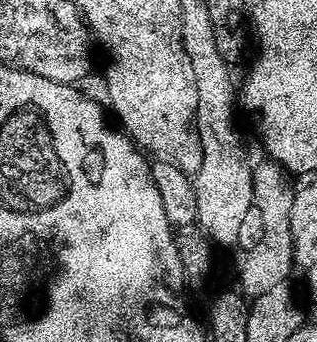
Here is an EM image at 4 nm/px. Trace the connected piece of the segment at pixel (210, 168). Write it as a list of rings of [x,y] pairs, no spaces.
[[[204,52],[200,53],[200,55],[198,55],[195,58],[193,66],[195,67],[195,83],[197,84],[197,120],[195,124],[197,127],[197,134],[199,135],[199,143],[201,144],[201,162],[199,163],[199,167],[197,168],[196,173],[192,174],[191,177],[193,183],[193,194],[195,195],[195,211],[197,212],[196,224],[198,226],[201,225],[200,232],[204,234],[204,236],[207,237],[214,246],[218,247],[218,245],[233,245],[237,241],[237,232],[239,232],[240,229],[244,227],[245,220],[248,219],[249,213],[251,217],[251,210],[254,208],[253,203],[254,166],[252,164],[249,165],[249,157],[247,154],[245,154],[245,149],[243,146],[241,146],[241,141],[239,138],[237,138],[236,131],[233,130],[233,111],[227,105],[229,101],[229,93],[227,91],[227,85],[229,83],[230,66],[227,64],[225,58],[222,57],[220,53],[216,53],[215,55],[207,55]]]

